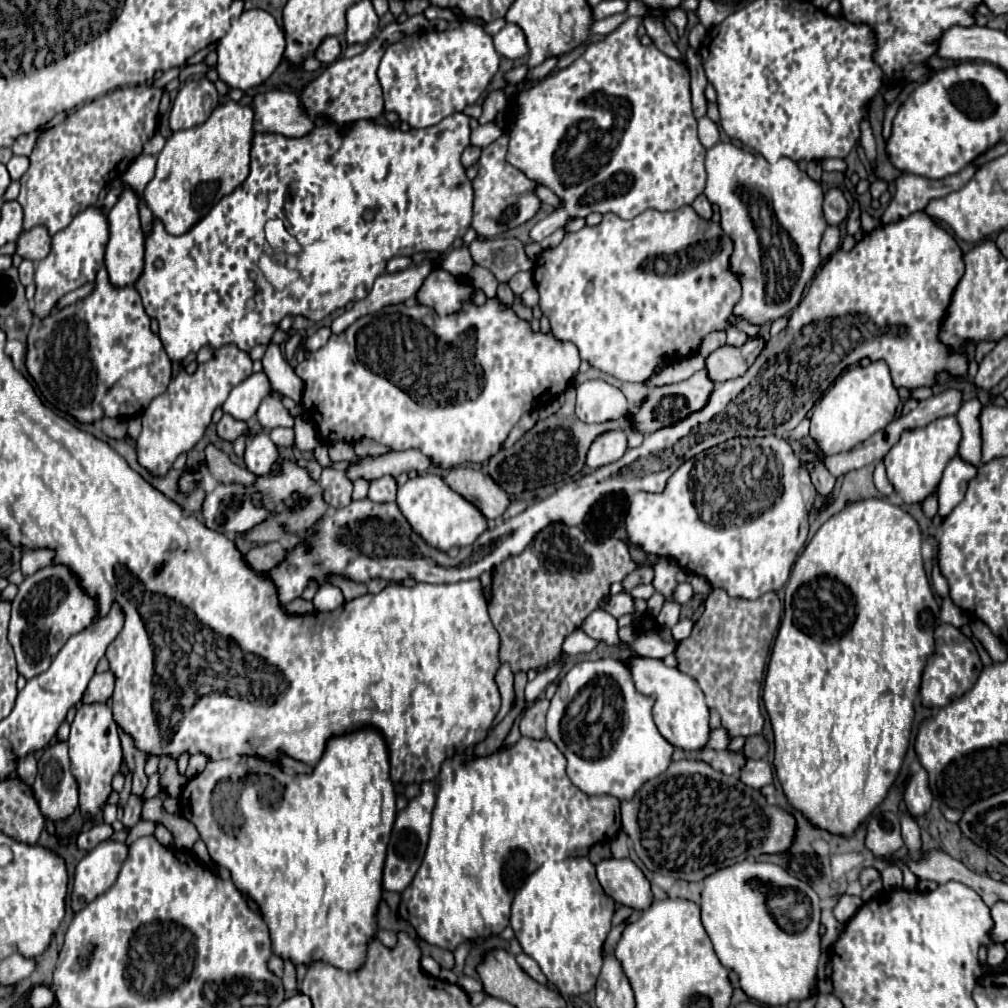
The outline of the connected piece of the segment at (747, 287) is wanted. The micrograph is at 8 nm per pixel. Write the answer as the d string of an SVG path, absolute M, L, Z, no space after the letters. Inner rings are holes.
M717 143L707 151L705 157L707 185L705 197L719 205L721 227L733 241L733 253L729 259L731 273L737 275L741 285L741 299L733 307L733 315L745 319L751 325L765 325L793 311L803 295L803 289L813 279L817 267L821 265L819 241L827 227L823 217L823 189L805 171L797 167L789 157L781 157L775 165L767 163L761 155L753 155L733 143ZM777 253L779 267L763 267L763 255Z

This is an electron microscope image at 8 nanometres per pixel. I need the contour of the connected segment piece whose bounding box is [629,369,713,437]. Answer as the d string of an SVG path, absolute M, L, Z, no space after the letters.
M701 369L697 371L695 375L691 375L689 379L685 381L679 381L679 383L673 383L673 385L661 385L661 387L651 387L647 397L641 401L639 409L635 415L629 415L629 421L631 421L631 431L639 431L641 435L651 435L663 427L669 427L669 425L675 425L679 423L681 419L689 417L691 413L695 411L701 411L707 401L709 401L709 395L713 393L713 381L709 379L707 375L707 369Z

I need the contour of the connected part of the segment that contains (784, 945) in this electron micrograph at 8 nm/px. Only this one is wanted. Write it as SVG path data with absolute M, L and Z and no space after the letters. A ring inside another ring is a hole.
M741 861L731 867L723 867L713 875L705 877L701 891L701 919L715 953L723 967L737 973L739 987L743 993L769 1007L787 1005L789 1001L803 1001L809 997L811 983L817 975L817 961L821 957L819 939L819 897L806 881L793 879L785 869L773 863ZM761 879L779 887L797 887L813 905L809 929L801 933L785 933L779 929L775 919L769 915L765 901L767 893L755 889L749 881Z

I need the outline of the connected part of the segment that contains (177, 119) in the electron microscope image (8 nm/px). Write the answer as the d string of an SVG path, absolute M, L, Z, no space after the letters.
M207 79L185 83L179 89L177 97L172 101L171 113L169 113L169 127L171 127L171 131L191 129L191 127L197 127L197 125L207 121L211 111L203 107L203 97L205 95L211 95L211 101L213 101L211 107L219 105L217 89Z

